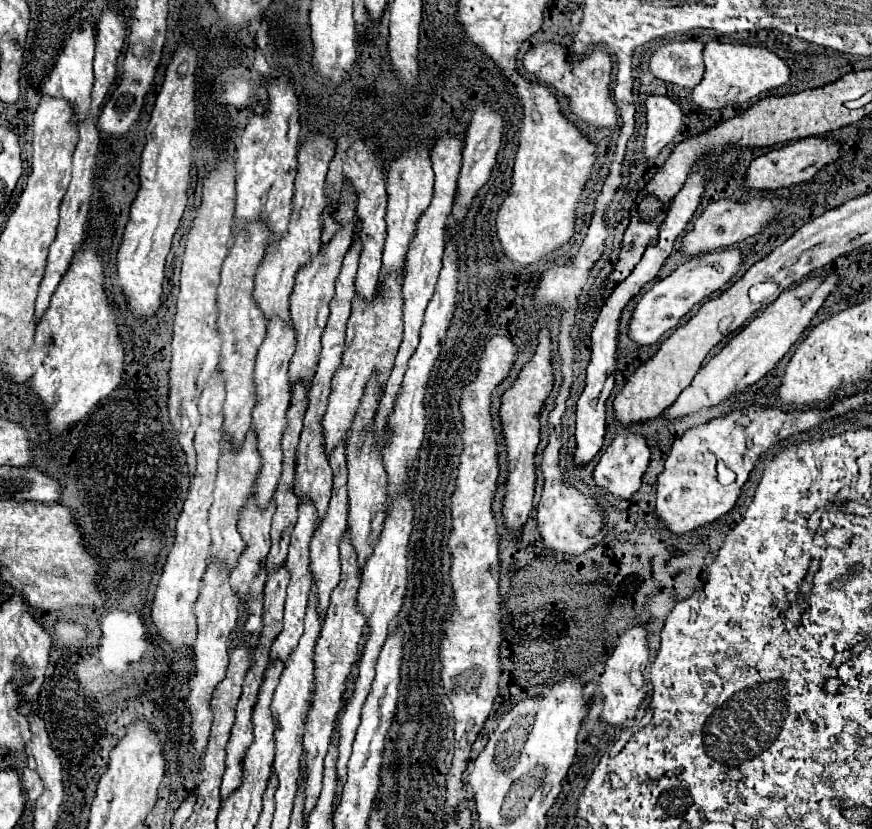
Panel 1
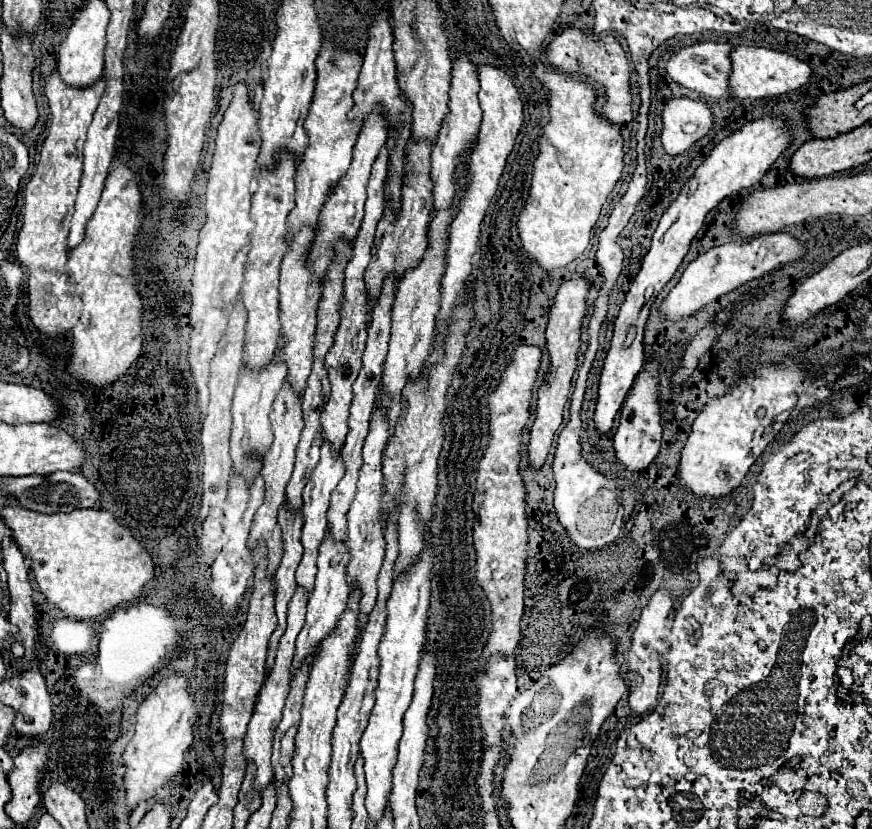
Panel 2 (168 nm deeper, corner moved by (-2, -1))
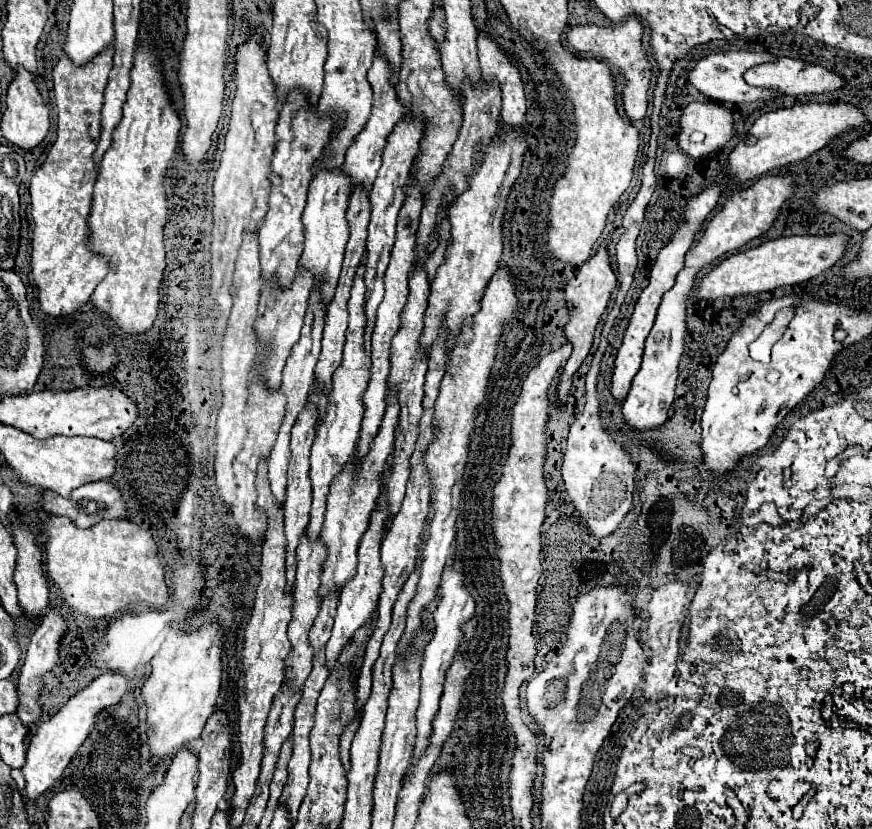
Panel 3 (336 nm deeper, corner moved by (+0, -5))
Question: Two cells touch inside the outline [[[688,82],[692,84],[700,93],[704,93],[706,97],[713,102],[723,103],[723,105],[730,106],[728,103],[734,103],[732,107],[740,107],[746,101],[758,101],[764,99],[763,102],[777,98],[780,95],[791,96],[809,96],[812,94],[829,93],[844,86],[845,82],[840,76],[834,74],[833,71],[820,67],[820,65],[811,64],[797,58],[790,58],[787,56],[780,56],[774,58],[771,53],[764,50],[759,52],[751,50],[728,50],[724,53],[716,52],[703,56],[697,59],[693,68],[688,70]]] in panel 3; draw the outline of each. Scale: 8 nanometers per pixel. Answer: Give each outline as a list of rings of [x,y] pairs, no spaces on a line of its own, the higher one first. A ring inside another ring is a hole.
[[[728,50],[724,53],[716,52],[703,56],[697,59],[693,68],[688,70],[688,82],[692,84],[700,93],[704,93],[706,97],[713,102],[723,103],[723,105],[730,106],[728,103],[734,103],[732,107],[740,107],[746,101],[758,101],[764,99],[763,102],[777,98],[780,96],[777,92],[770,91],[769,89],[752,87],[746,83],[744,74],[747,69],[753,65],[760,65],[761,63],[770,62],[774,60],[771,53],[764,50],[759,52],[751,50]]]
[[[780,56],[774,58],[773,61],[751,66],[744,74],[744,79],[752,87],[769,89],[783,96],[795,95],[800,97],[829,93],[829,91],[838,90],[845,84],[840,76],[834,74],[833,71],[825,69],[825,67],[787,56]]]

